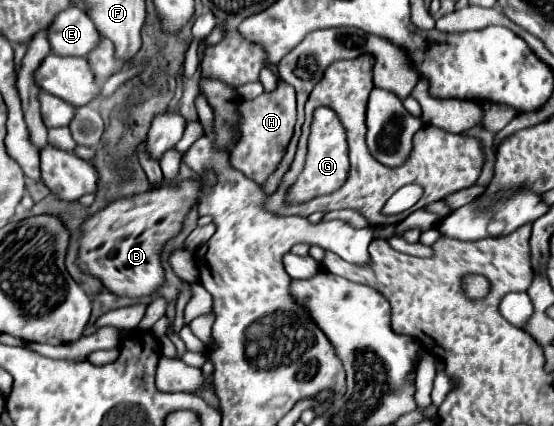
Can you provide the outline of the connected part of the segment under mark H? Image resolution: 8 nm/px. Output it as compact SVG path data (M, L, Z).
M278 78L278 84L272 92L264 92L254 100L246 100L240 104L240 110L244 114L242 122L242 142L234 146L230 152L230 166L234 170L240 170L244 176L252 178L256 184L264 182L272 170L280 164L280 158L284 156L284 150L294 134L294 122L296 122L296 92L294 88Z

